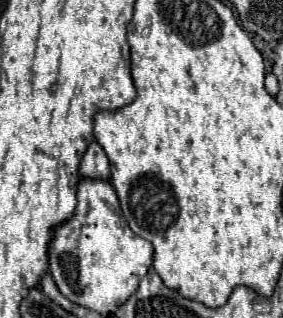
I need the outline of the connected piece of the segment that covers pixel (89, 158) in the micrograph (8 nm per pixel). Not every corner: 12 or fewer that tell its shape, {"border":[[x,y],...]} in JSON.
{"border":[[90,141],[80,175],[110,179],[110,163],[98,141]]}

